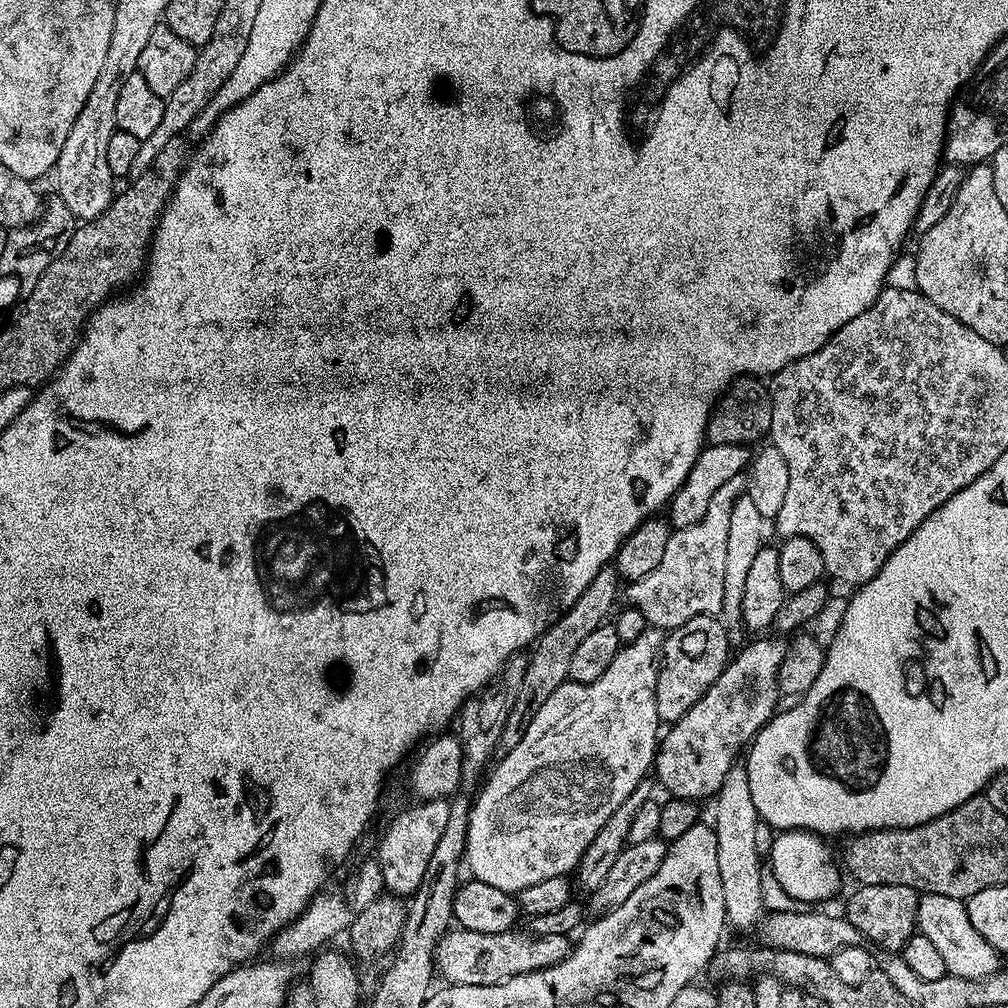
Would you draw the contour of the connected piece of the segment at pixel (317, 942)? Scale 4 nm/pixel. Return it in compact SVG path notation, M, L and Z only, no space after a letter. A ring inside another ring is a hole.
M369 858L361 866L354 882L354 888L350 894L351 902L356 904L354 907L348 904L342 895L328 891L324 890L317 893L314 899L304 908L302 915L296 916L279 934L273 937L270 950L278 955L275 957L282 960L295 960L294 958L304 956L308 952L310 952L309 954L315 953L325 944L328 944L324 943L325 941L330 941L334 936L338 934L343 935L357 914L355 907L361 908L369 905L370 902L383 895L385 891L379 860Z

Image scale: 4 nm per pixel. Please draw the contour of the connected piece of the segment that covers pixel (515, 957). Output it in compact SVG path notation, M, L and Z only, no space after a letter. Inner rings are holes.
M456 926L441 936L434 968L441 981L462 986L494 986L534 970L542 970L562 962L572 950L573 941L562 934L536 936L527 931L513 930L502 934L482 934L467 932Z

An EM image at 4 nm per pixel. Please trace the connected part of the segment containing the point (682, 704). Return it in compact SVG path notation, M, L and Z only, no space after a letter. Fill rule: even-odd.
M695 616L682 626L671 629L664 638L664 651L658 660L656 701L661 721L675 722L710 690L710 686L728 665L729 629L716 616Z

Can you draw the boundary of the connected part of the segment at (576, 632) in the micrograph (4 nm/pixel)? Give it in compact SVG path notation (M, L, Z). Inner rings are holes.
M615 567L603 568L594 576L593 582L579 595L570 610L566 611L540 636L533 645L529 655L526 674L522 674L522 686L518 686L518 699L514 701L514 710L506 718L506 726L502 730L502 738L498 738L496 756L510 754L518 742L522 742L522 734L526 734L526 726L542 710L542 702L558 690L568 680L571 657L578 648L578 643L585 639L597 626L607 621L607 616L620 596L619 573Z

